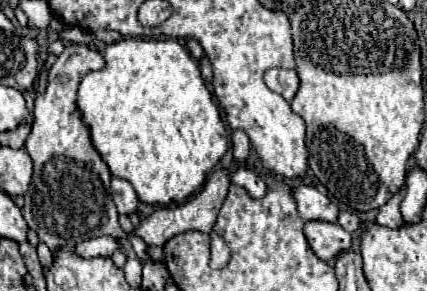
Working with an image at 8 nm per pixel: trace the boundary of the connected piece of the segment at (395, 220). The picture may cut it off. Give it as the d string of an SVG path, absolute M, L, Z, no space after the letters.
M402 188L402 192L398 192L398 196L394 196L394 200L390 200L390 202L386 202L380 210L378 210L378 216L376 216L376 224L378 226L384 226L384 228L402 228L406 222L402 220L402 214L400 214L400 210L398 210L398 204L400 204L400 200L404 198L404 194L406 194L406 190Z

